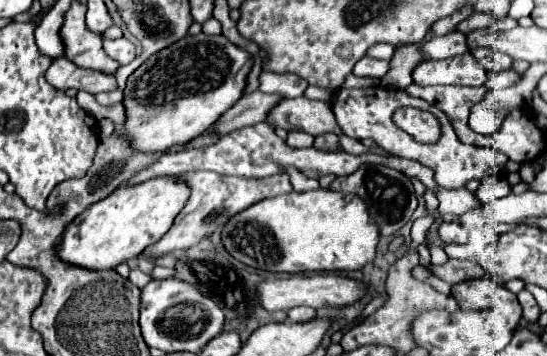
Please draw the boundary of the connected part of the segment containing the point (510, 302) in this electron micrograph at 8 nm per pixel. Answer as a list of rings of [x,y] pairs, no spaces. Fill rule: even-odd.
[[[487,275],[453,285],[451,295],[457,299],[461,309],[499,309],[507,317],[511,329],[515,329],[521,319],[521,305],[517,301],[517,295],[501,287]]]

